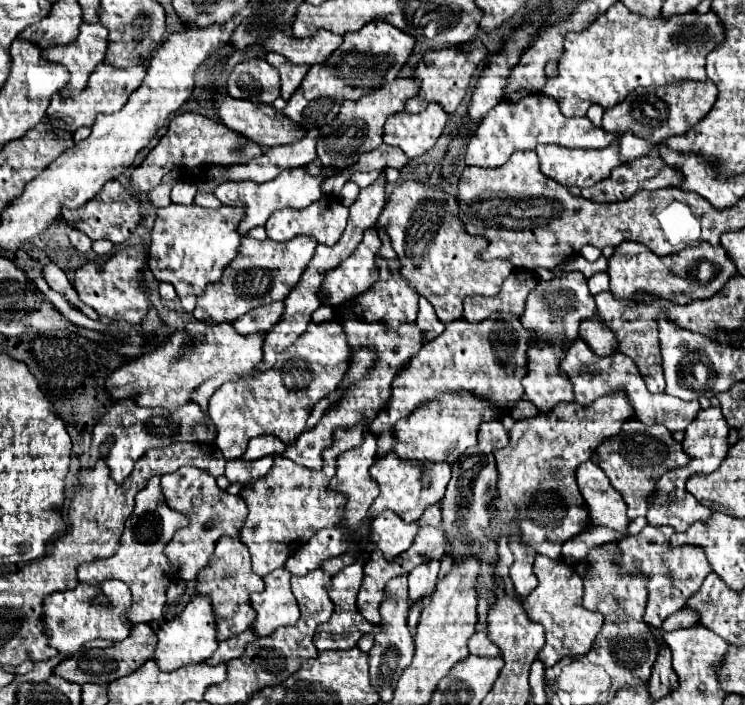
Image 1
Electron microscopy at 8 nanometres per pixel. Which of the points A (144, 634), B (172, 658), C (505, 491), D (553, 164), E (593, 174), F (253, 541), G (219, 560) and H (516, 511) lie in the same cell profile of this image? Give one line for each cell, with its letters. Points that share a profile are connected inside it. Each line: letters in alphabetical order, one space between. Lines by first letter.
A
B
C H
D E
F
G

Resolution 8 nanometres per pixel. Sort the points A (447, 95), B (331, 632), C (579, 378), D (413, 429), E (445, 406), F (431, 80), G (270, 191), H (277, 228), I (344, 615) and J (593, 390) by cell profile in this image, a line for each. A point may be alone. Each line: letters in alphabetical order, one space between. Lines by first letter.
A F
B I
C J
D E
G
H

